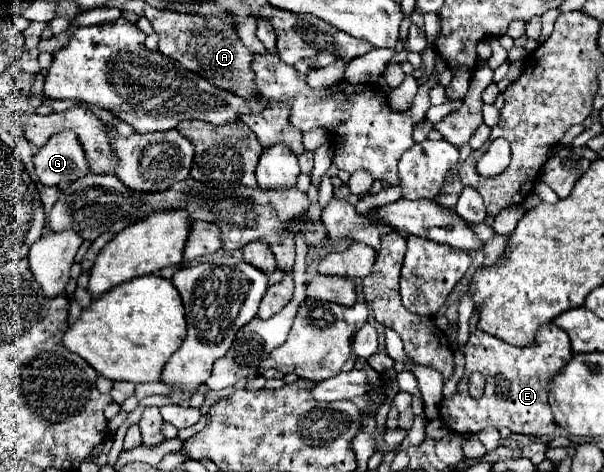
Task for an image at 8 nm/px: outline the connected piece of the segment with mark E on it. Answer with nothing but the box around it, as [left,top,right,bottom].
[440,315,572,437]

